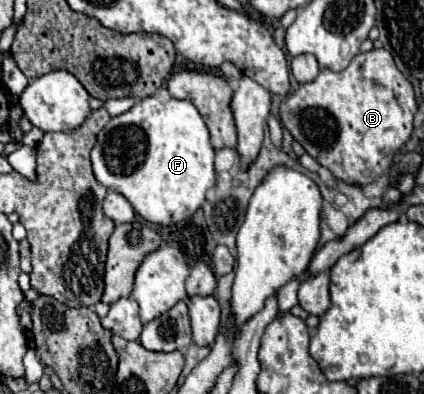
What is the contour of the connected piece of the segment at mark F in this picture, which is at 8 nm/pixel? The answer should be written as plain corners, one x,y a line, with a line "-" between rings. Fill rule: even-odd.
165,84
154,95
137,101
127,113
111,117
105,129
97,135
97,143
91,149
91,163
101,185
127,197
133,209
145,221
155,225
173,225
189,219
203,205
207,189
217,181
213,169
213,147
203,117
191,101
171,97

